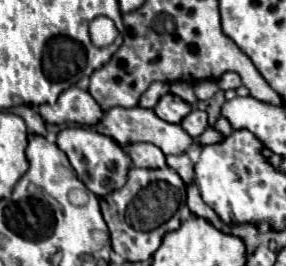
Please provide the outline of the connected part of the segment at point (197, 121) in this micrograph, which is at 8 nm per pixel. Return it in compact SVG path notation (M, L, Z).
M195 108L195 110L181 122L181 126L183 126L193 138L201 136L201 134L205 132L205 128L209 126L209 124L207 124L207 112Z

